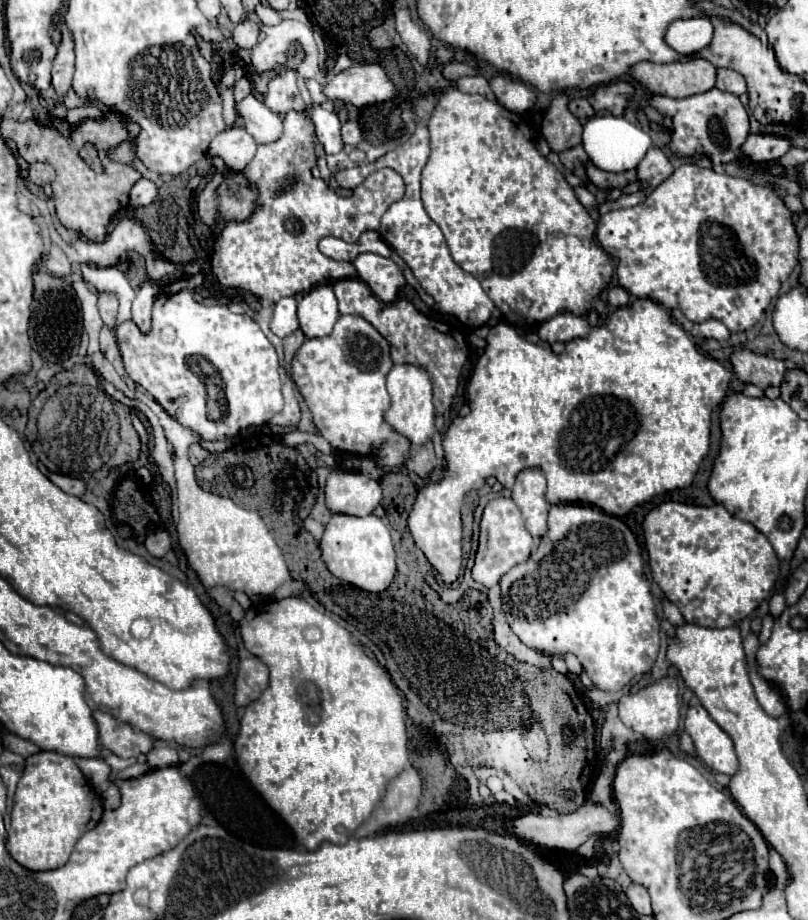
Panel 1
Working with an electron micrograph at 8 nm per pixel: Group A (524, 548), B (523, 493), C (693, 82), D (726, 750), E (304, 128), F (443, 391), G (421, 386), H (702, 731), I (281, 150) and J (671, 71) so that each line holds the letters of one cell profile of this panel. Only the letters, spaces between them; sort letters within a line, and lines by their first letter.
A
B
C J
D H
E I
F
G

